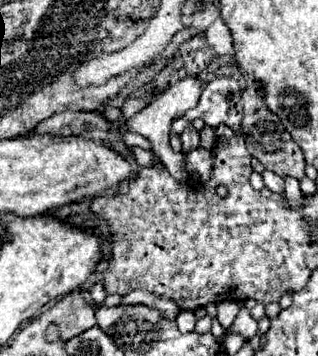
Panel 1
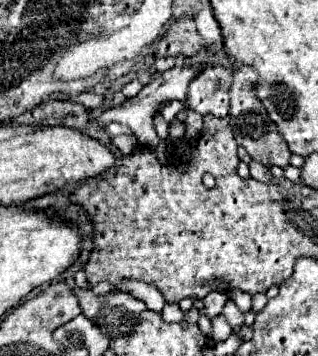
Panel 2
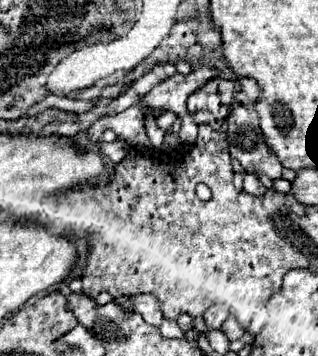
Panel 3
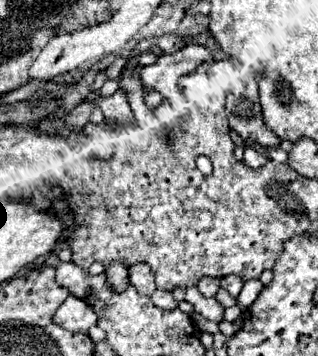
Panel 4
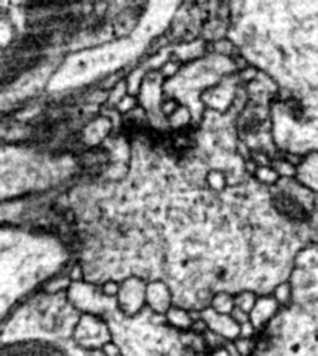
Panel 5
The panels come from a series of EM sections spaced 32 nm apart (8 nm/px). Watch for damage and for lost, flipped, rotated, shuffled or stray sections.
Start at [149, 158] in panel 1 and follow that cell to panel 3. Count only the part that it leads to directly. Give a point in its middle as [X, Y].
[115, 151]

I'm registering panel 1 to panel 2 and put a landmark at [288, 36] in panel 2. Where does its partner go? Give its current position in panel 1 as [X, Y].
[302, 46]

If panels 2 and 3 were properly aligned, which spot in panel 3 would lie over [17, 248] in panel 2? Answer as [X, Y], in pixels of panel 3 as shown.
[16, 256]

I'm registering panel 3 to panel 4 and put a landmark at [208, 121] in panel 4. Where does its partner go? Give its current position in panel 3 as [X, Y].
[211, 149]

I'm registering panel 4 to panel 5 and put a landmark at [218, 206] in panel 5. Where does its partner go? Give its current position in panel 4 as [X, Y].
[208, 190]

